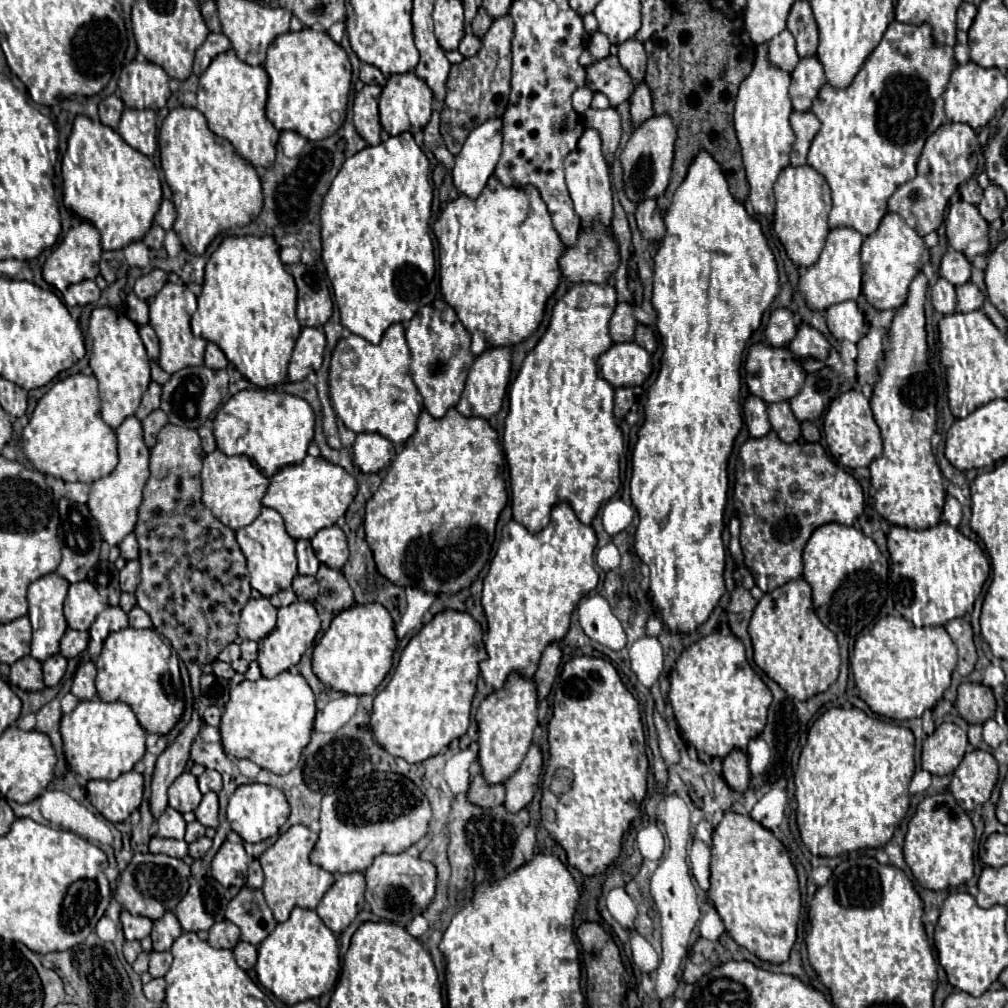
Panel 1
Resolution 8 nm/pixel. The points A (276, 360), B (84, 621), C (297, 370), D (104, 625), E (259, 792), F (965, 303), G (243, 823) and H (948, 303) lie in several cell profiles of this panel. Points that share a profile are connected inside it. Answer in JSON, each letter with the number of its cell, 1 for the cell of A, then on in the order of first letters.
{"A":1,"B":2,"C":3,"D":4,"E":5,"F":6,"G":5,"H":7}

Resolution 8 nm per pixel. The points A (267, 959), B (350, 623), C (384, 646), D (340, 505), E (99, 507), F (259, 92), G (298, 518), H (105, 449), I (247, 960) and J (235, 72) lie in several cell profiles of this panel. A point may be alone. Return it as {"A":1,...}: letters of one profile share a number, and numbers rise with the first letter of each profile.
{"A":1,"B":2,"C":2,"D":3,"E":4,"F":5,"G":3,"H":6,"I":7,"J":5}

